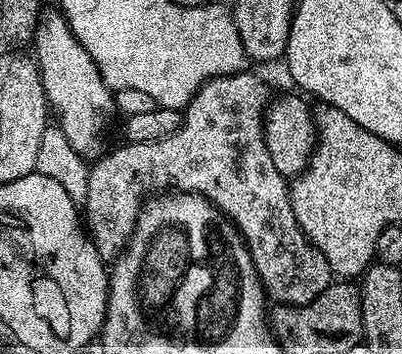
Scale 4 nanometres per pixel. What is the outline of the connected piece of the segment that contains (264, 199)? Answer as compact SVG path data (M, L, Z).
M250 73L219 74L216 78L210 78L185 106L180 128L172 136L159 142L122 144L119 150L104 155L95 166L93 163L89 167L84 226L103 262L113 263L126 249L148 195L173 188L178 192L199 194L202 198L207 198L238 227L250 249L254 267L262 281L262 289L275 303L303 306L316 300L320 292L330 287L332 271L328 260L302 231L292 208L288 179L276 172L276 164L272 164L272 156L266 147L262 124L266 117L266 108L272 101L272 93L270 94L269 88L256 75Z

